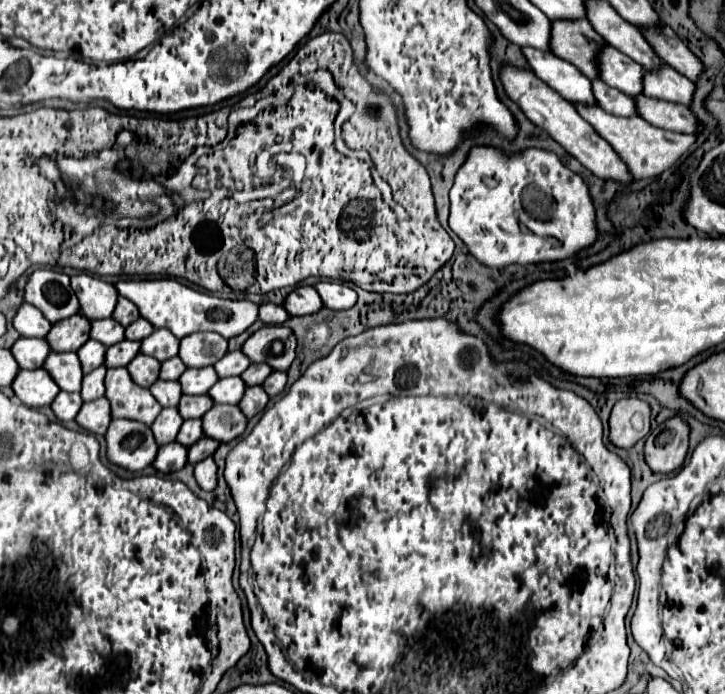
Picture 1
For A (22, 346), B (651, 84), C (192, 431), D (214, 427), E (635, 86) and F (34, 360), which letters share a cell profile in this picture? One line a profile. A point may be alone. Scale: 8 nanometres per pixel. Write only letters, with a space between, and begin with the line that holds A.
A F
B
C
D
E

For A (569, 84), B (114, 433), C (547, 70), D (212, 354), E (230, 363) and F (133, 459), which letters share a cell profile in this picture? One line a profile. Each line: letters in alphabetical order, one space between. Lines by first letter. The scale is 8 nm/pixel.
A C
B F
D
E

